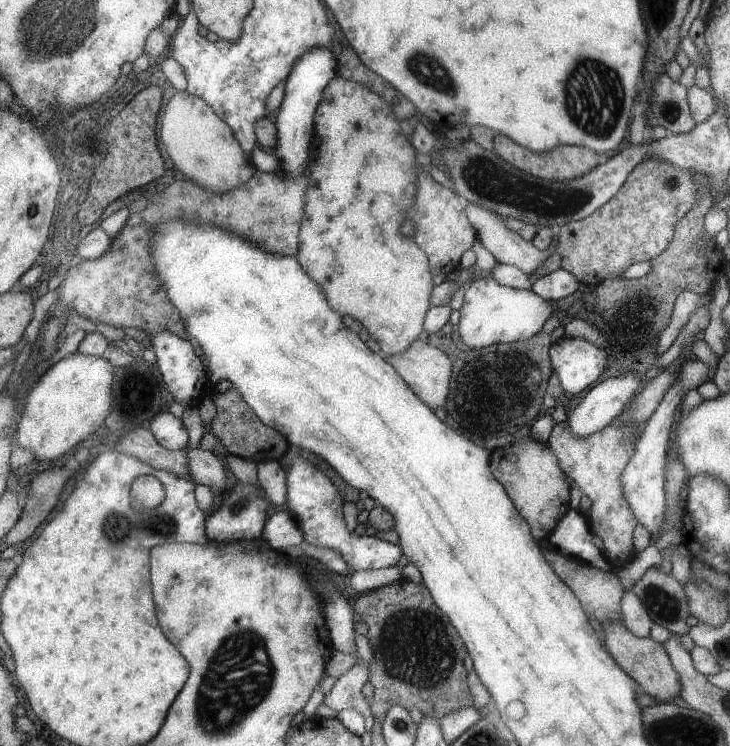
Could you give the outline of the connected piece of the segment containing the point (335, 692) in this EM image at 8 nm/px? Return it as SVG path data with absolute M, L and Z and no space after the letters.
M364 659L355 663L348 671L337 678L333 688L325 693L323 702L332 709L340 711L354 709L364 719L364 730L372 728L373 712L371 711L370 699L362 695L362 687L369 680L368 666Z

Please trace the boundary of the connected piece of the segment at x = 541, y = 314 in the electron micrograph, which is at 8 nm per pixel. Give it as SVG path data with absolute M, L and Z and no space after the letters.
M491 276L474 278L465 290L464 304L458 330L462 342L470 348L484 348L490 344L525 341L540 332L554 315L554 306L532 289L517 289L501 285Z

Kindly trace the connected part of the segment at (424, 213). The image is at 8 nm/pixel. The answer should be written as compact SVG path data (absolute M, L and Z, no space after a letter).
M417 166L419 172L418 195L416 202L407 212L407 218L416 222L416 234L413 238L431 260L432 274L450 276L460 270L460 257L466 250L472 249L478 233L467 215L466 200L461 198L453 188L448 188L434 181L425 170Z

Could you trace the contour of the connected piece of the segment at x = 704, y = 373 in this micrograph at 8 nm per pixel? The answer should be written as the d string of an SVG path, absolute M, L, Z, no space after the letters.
M698 358L688 359L679 370L670 389L665 392L663 400L657 406L654 414L647 420L644 433L639 436L639 442L622 474L623 493L638 517L639 524L648 529L653 537L661 535L666 529L664 516L664 461L668 453L670 431L674 428L681 403L689 390L698 388L712 377L711 368Z

